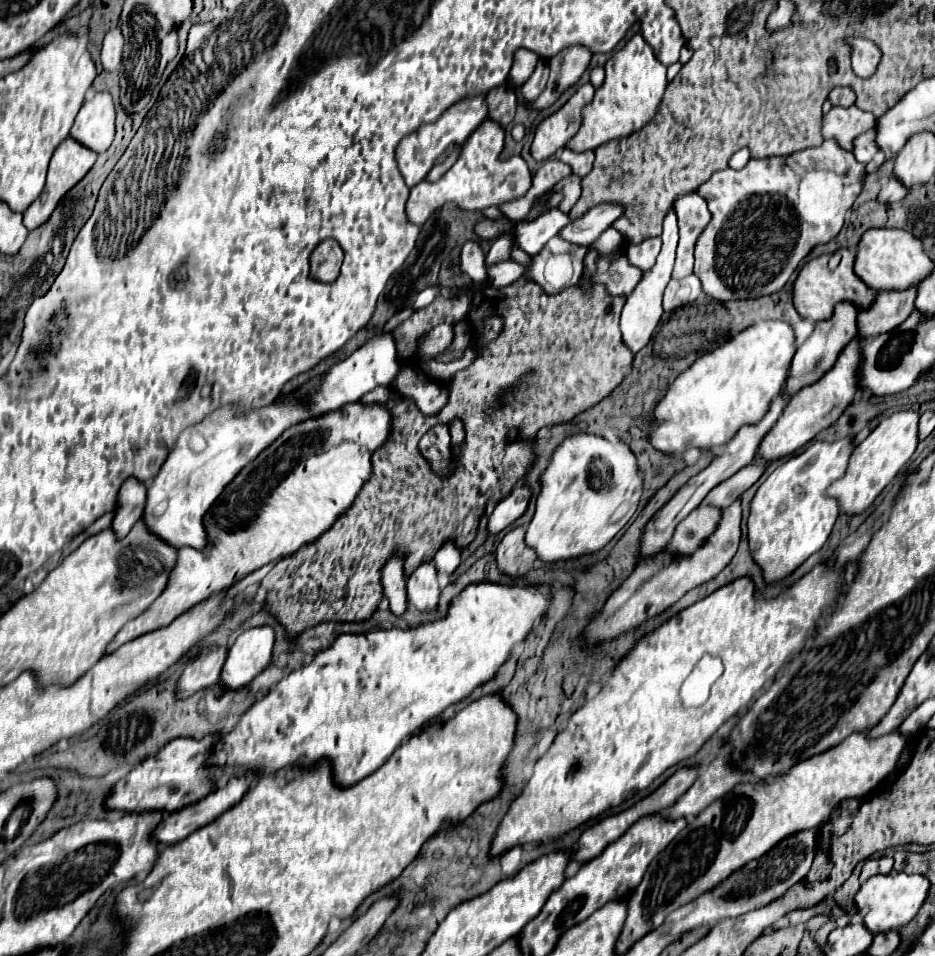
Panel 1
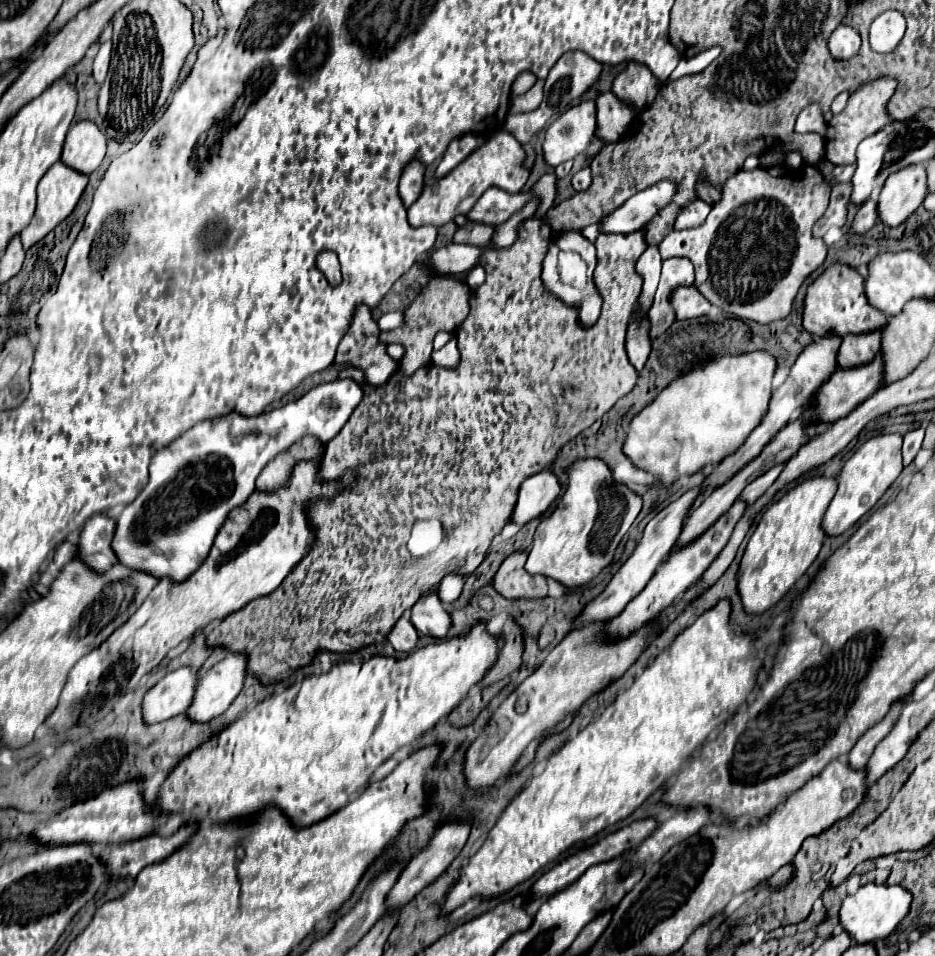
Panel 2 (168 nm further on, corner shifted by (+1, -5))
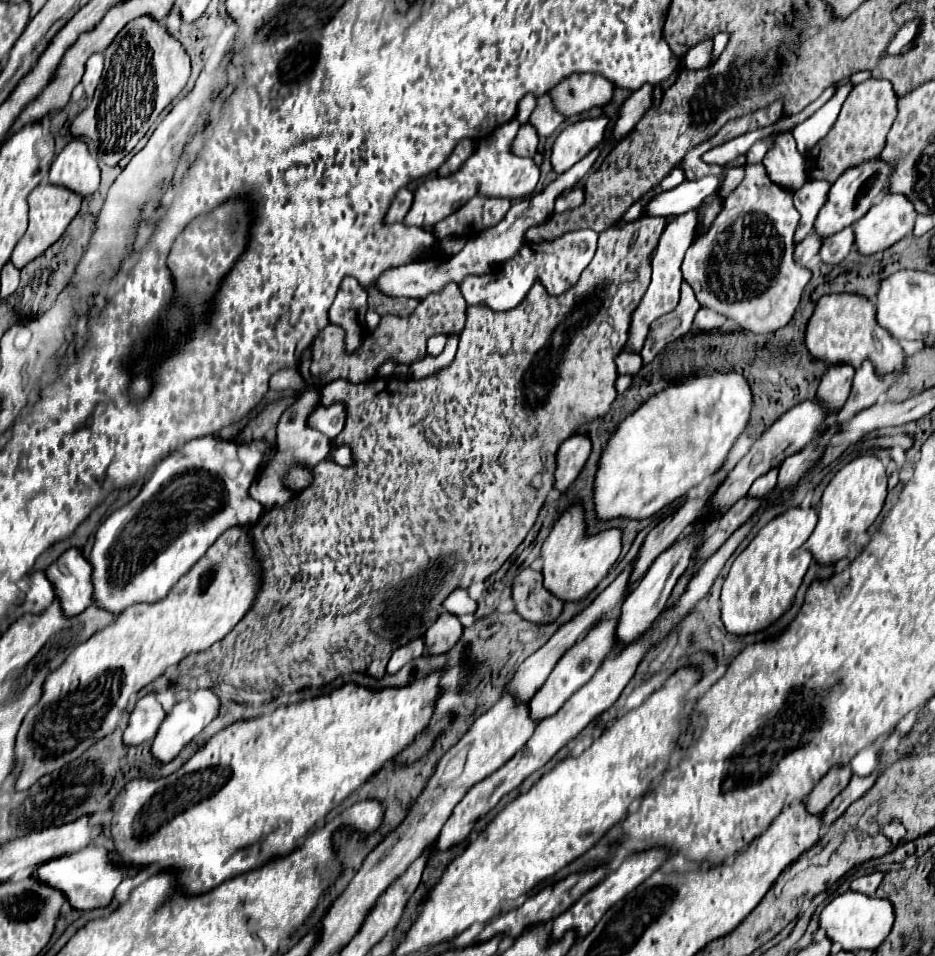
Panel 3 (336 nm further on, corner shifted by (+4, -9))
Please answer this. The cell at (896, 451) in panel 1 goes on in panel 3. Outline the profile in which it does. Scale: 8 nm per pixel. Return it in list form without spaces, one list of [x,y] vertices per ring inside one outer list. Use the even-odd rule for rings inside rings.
[[[860,455],[852,459],[848,465],[844,465],[828,483],[818,511],[818,525],[810,539],[806,541],[806,549],[810,549],[814,559],[826,565],[844,559],[850,543],[854,543],[856,537],[864,533],[878,517],[886,493],[888,493],[886,465],[876,455]]]

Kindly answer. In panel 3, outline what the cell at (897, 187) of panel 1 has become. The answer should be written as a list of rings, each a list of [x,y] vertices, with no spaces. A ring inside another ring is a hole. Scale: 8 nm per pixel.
[[[850,225],[846,229],[842,229],[842,233],[830,235],[822,241],[822,249],[820,249],[822,261],[824,263],[840,263],[850,253],[852,247],[854,247],[854,229]]]

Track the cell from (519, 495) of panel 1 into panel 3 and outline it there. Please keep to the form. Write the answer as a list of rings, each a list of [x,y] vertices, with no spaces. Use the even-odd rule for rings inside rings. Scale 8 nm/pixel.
[[[574,435],[564,441],[556,453],[556,471],[554,471],[554,489],[560,493],[570,487],[578,477],[590,455],[590,439],[584,435]]]

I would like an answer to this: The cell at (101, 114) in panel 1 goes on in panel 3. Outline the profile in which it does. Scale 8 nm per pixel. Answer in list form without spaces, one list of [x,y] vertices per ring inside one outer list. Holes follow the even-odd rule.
[[[72,139],[54,159],[50,167],[50,183],[68,187],[86,197],[98,189],[100,167],[88,151],[88,143]]]

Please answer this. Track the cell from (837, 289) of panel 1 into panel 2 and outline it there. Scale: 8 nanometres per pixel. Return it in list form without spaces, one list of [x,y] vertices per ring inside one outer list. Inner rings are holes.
[[[835,263],[807,291],[803,327],[815,337],[825,337],[831,331],[835,331],[837,337],[843,337],[847,333],[873,333],[877,329],[883,329],[885,325],[887,317],[865,299],[863,277],[847,265]]]

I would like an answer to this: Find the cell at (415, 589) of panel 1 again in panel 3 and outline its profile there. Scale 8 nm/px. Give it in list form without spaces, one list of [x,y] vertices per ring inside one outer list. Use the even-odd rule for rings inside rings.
[[[442,611],[438,615],[438,619],[432,623],[432,627],[424,633],[426,653],[430,653],[430,655],[446,653],[448,649],[454,647],[454,643],[458,641],[460,635],[462,635],[460,621],[452,613]]]

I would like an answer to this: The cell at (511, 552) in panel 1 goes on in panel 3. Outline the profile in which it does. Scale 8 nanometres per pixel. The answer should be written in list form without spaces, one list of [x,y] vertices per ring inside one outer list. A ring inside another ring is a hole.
[[[532,567],[522,569],[512,581],[516,613],[532,623],[550,623],[562,611],[562,601],[542,587],[542,575]]]

